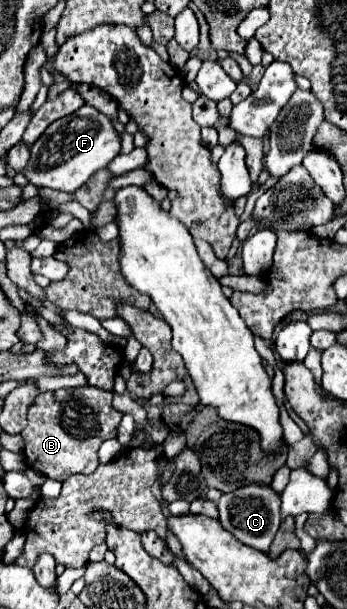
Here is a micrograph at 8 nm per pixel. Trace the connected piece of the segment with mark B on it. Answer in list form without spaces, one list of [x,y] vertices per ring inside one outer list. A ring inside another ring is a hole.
[[[93,386],[61,388],[55,392],[37,394],[29,414],[27,426],[21,432],[25,442],[27,464],[53,480],[67,480],[71,474],[93,474],[99,466],[99,446],[109,438],[117,438],[117,428],[123,414],[111,404],[113,394]]]

